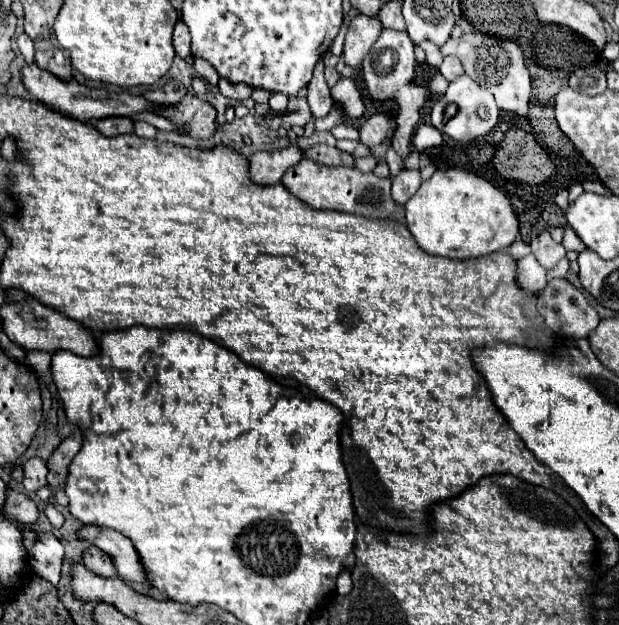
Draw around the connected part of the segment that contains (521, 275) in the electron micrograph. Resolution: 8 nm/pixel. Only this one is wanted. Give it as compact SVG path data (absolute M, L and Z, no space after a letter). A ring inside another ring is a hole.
M528 254L518 260L516 280L524 290L544 290L546 288L546 268L540 266L534 254Z

